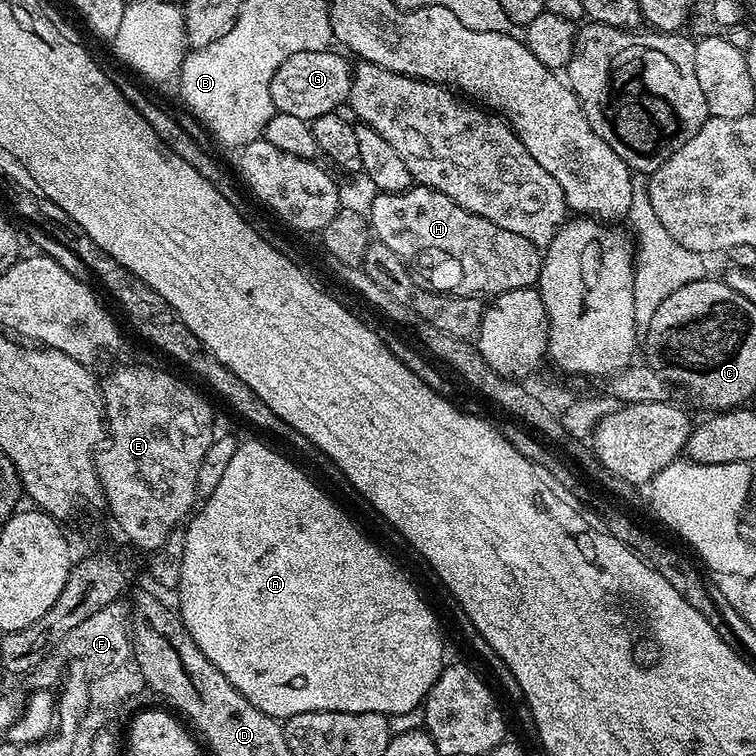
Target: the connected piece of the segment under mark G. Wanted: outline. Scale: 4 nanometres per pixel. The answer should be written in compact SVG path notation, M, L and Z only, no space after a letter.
M333 50L290 54L278 66L272 79L270 94L277 112L294 114L294 118L311 121L322 114L337 111L347 101L352 85L352 68Z

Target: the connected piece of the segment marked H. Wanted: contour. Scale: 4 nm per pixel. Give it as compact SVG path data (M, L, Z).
M413 186L404 192L379 193L368 207L366 216L371 231L372 228L376 231L375 239L390 246L390 250L394 250L394 254L398 254L398 258L402 258L433 292L446 292L450 296L480 296L484 292L499 294L531 288L539 281L542 252L534 242L530 242L530 238L522 238L522 234L514 234L514 230L502 230L502 226L478 214L470 214L470 210L458 206L446 198L446 194L433 188Z

